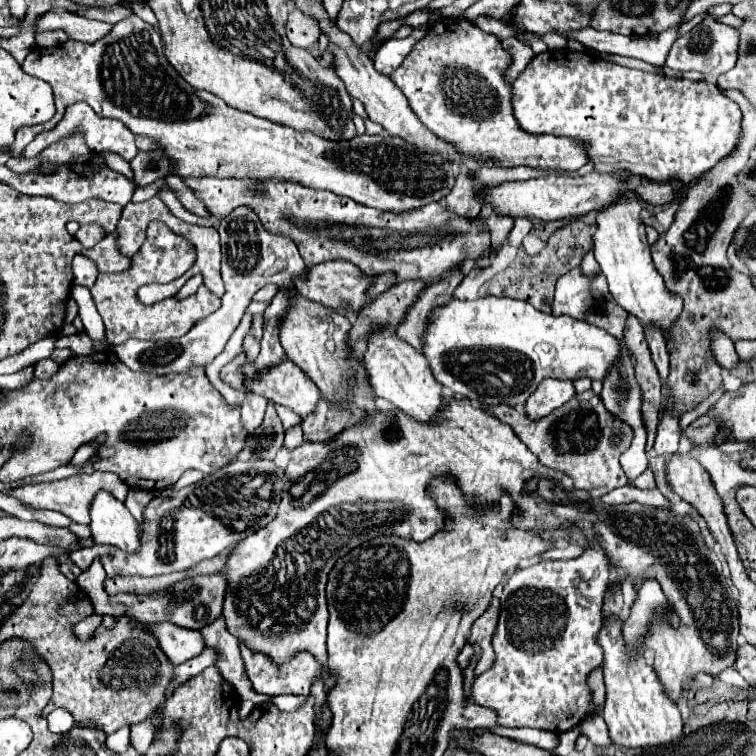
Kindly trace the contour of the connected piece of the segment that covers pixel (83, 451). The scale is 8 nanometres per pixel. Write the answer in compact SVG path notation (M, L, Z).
M88 442L88 446L80 446L72 458L72 464L84 464L88 458L94 456L94 450L98 450L96 442Z

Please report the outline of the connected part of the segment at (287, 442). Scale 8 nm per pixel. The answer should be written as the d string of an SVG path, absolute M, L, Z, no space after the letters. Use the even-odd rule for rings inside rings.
M300 424L294 426L294 428L290 428L290 430L286 430L286 434L284 434L284 448L294 450L294 448L298 448L302 442L304 442L304 434L302 434Z

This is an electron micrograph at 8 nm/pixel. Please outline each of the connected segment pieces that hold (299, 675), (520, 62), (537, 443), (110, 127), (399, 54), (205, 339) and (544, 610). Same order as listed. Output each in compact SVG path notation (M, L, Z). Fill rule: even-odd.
M240 642L240 648L242 648L246 672L248 672L256 692L262 692L268 696L308 694L308 688L316 676L324 678L326 688L330 688L334 684L328 668L320 670L316 660L308 652L302 652L300 656L296 656L292 662L288 662L284 666L276 666L276 664L268 662L268 656L254 654L242 642Z
M506 38L506 40L502 40L502 44L504 44L504 48L508 48L508 52L514 58L512 68L508 68L508 80L514 82L518 78L518 74L524 70L524 66L534 58L534 52L528 44L524 44L518 38Z
M592 390L576 394L568 404L538 420L528 418L526 412L518 412L512 406L492 406L488 412L498 416L504 424L510 424L516 436L532 454L538 456L544 466L568 474L578 490L586 490L592 496L602 496L614 488L626 486L626 476L618 458L631 444L632 428L620 418L612 416L604 408L600 396L596 396ZM618 434L622 440L620 444L613 445L610 436Z
M78 102L78 104L72 104L72 106L66 108L66 114L64 114L64 118L56 124L56 128L38 134L38 136L24 148L24 158L34 158L34 156L38 156L46 146L58 142L62 136L72 134L74 130L80 130L80 132L86 136L86 144L88 144L88 148L94 150L94 152L110 150L110 152L120 154L124 160L132 160L132 156L136 156L136 152L138 152L138 148L136 148L136 144L134 144L134 138L136 138L136 136L134 136L120 120L102 118L102 116L98 116L96 112L92 112L92 108L88 108L88 104Z
M428 24L424 26L418 26L408 38L404 40L388 40L380 46L380 52L376 52L376 58L374 58L374 68L384 74L384 76L390 76L392 70L398 68L398 64L404 60L404 56L412 50L412 44L424 36L424 28L428 28Z
M248 206L236 208L234 212L224 216L220 220L218 232L220 232L220 242L222 242L222 252L224 252L222 280L226 286L226 294L222 296L220 310L210 314L208 318L202 318L200 322L196 322L194 328L182 338L160 340L160 342L128 340L124 344L114 346L114 352L118 354L120 360L124 360L124 364L128 368L154 372L158 376L166 376L172 372L186 372L194 366L206 368L224 350L230 334L234 334L234 330L240 322L240 316L244 314L246 306L252 300L252 294L258 288L272 284L272 282L276 286L280 286L282 290L294 288L292 276L300 276L300 272L304 272L304 260L298 254L298 248L292 242L292 238L288 238L284 234L268 232L260 224L256 212Z
M586 550L580 558L574 558L574 560L542 560L534 566L528 566L528 568L520 568L516 570L502 594L500 594L500 602L502 602L502 616L500 616L500 624L496 628L496 636L492 640L492 646L494 646L494 652L496 652L496 662L494 662L494 668L480 674L476 680L474 680L474 686L472 686L472 696L470 700L478 706L486 706L486 708L492 708L500 714L500 726L510 726L510 728L520 728L520 726L530 726L530 728L540 728L540 730L550 730L550 732L566 732L570 728L574 728L578 722L582 722L586 718L586 714L590 712L590 690L586 686L586 676L592 668L600 666L602 658L604 658L604 652L598 644L598 632L602 628L602 614L600 614L600 608L602 608L602 600L604 600L604 594L606 594L606 586L608 586L608 572L610 572L610 560L608 560L608 554L604 550Z

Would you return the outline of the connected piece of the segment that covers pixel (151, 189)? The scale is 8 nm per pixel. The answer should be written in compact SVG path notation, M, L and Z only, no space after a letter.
M158 178L156 182L152 182L152 184L148 184L148 186L138 186L136 192L134 192L132 202L142 202L142 200L148 200L148 198L156 196L156 192L160 190L162 184L164 184L164 178Z

